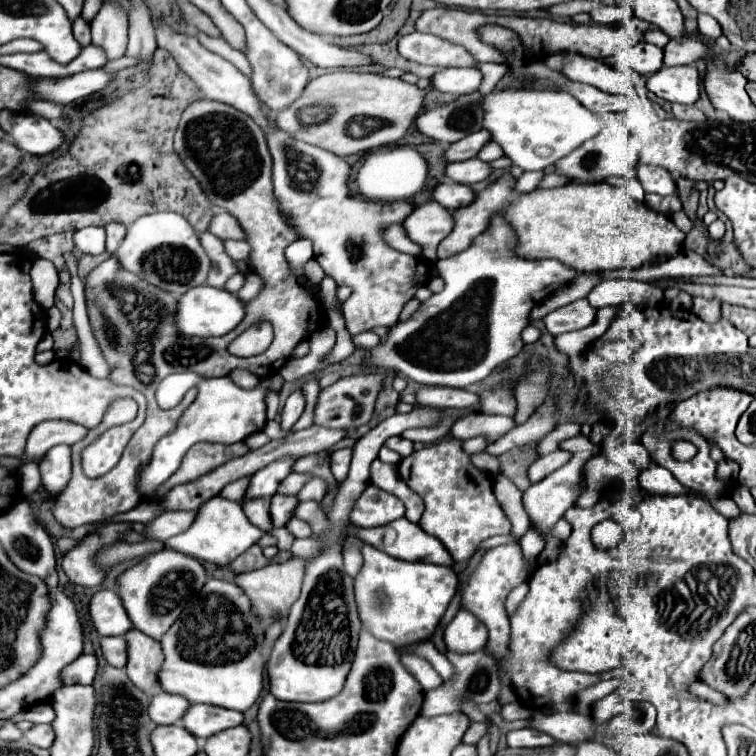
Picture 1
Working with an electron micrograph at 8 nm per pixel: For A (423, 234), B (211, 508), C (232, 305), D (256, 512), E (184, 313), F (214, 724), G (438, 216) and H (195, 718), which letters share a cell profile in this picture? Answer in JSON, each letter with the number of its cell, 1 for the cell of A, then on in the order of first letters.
{"A":1,"B":2,"C":3,"D":4,"E":3,"F":5,"G":1,"H":5}

